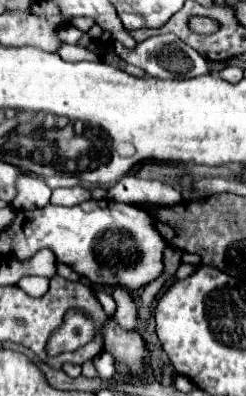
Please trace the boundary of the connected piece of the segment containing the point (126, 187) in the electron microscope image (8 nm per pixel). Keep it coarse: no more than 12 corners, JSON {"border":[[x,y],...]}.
{"border":[[124,175],[108,189],[122,203],[174,205],[180,193],[160,181]]}

